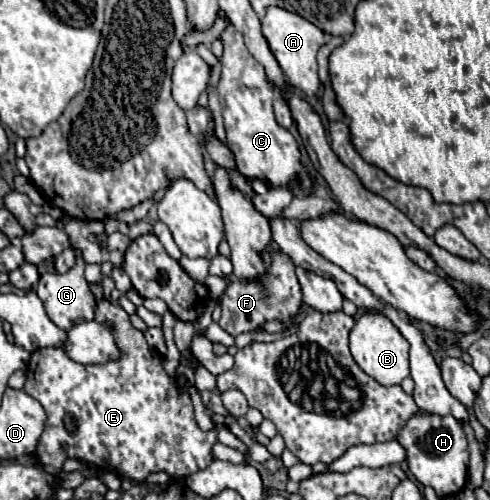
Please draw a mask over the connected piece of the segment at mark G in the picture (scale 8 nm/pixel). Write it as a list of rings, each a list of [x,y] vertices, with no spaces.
[[[76,249],[76,265],[68,273],[42,273],[40,283],[38,283],[38,297],[42,299],[48,317],[52,319],[54,325],[60,329],[68,331],[80,321],[92,321],[94,319],[94,309],[96,309],[96,299],[88,289],[88,281],[84,279],[84,267],[86,261],[82,259],[82,253]]]

